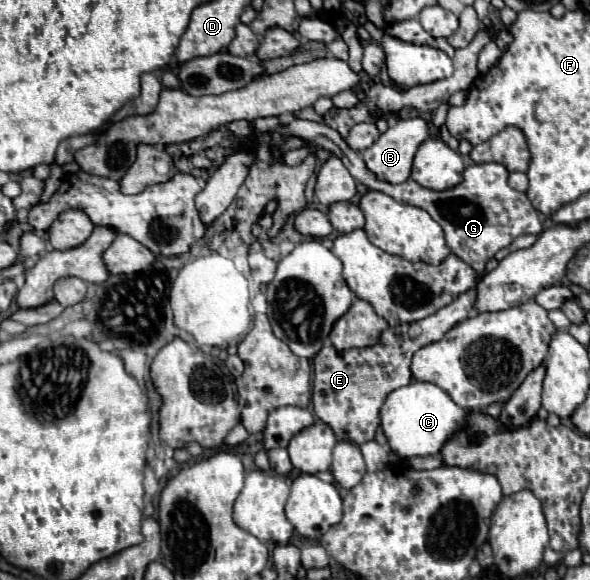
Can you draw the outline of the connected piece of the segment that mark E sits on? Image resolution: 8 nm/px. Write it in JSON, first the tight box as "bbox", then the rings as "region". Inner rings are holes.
{"bbox":[313,289,477,443],"region":[[[469,289],[467,293],[459,295],[453,303],[449,303],[449,307],[443,307],[441,311],[437,311],[437,315],[429,315],[429,319],[421,319],[417,323],[411,325],[399,325],[399,327],[387,327],[379,339],[377,345],[373,347],[365,347],[365,349],[345,349],[345,351],[337,351],[333,345],[325,345],[313,359],[313,367],[315,367],[315,389],[313,389],[313,409],[315,415],[327,423],[333,433],[343,439],[343,441],[351,441],[351,443],[365,443],[371,441],[375,437],[375,431],[379,427],[379,409],[385,401],[385,397],[403,385],[411,383],[411,357],[417,349],[435,343],[439,339],[443,339],[443,335],[457,325],[459,321],[465,321],[473,311],[475,311],[475,301],[477,301],[477,289]]]}

